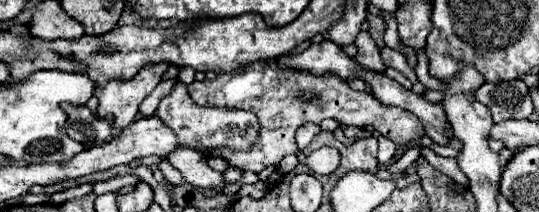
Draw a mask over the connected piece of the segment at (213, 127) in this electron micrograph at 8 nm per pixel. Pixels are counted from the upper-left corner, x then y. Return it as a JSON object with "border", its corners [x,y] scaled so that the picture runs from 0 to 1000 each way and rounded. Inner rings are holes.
{"border":[[[327,377],[327,415],[319,415],[315,453],[297,481],[289,547],[297,547],[297,566],[304,566],[304,585],[312,585],[327,623],[341,698],[460,698],[475,670],[479,642],[479,566],[468,528],[423,509],[371,509],[353,462],[349,415],[338,377]]]}

